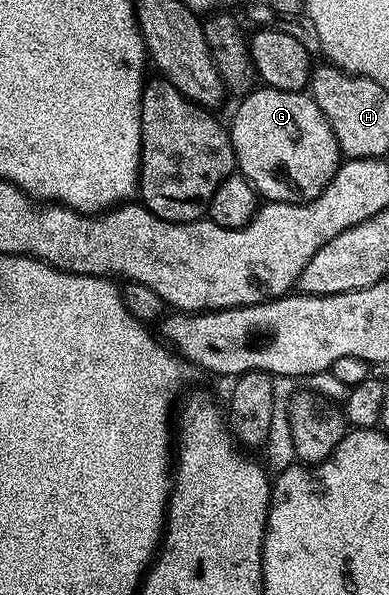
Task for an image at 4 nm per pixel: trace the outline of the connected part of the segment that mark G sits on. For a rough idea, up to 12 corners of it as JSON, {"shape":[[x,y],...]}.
{"shape":[[306,91],[246,93],[229,120],[264,201],[329,186],[339,143]]}

